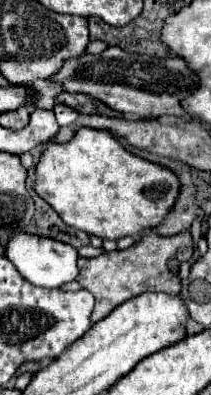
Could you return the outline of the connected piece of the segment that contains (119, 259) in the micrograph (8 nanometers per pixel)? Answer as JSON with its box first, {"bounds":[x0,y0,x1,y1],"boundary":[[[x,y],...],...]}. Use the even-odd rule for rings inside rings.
{"bounds":[76,231,194,323],"boundary":[[[184,231],[184,233],[172,235],[172,237],[162,237],[162,235],[156,235],[156,233],[148,233],[146,237],[142,237],[140,243],[134,243],[132,247],[128,247],[124,251],[110,251],[110,253],[102,253],[98,257],[92,257],[92,259],[80,257],[78,259],[80,275],[78,275],[76,281],[84,289],[88,289],[96,299],[94,311],[90,315],[92,323],[106,317],[114,307],[120,305],[120,301],[128,301],[130,297],[136,297],[144,289],[164,291],[164,293],[180,293],[178,275],[174,275],[168,269],[168,261],[174,255],[174,259],[178,263],[184,263],[192,257],[192,251],[194,251],[192,249],[192,235],[188,231]]]}

